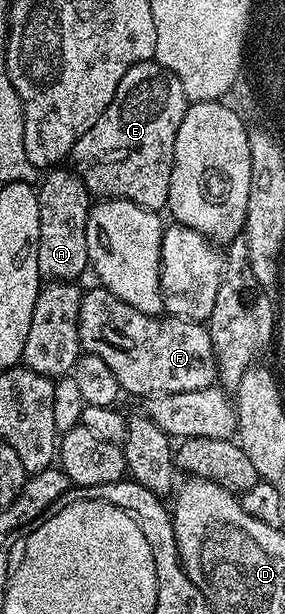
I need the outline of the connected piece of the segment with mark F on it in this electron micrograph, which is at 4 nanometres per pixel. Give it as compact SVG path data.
M99 285L93 291L85 290L80 296L78 313L78 337L80 346L87 354L102 357L110 365L114 377L118 377L121 392L132 395L169 395L170 393L190 393L190 389L206 389L217 382L216 354L210 341L210 333L204 323L190 323L186 319L157 317L138 313L126 301L118 301L114 293Z

